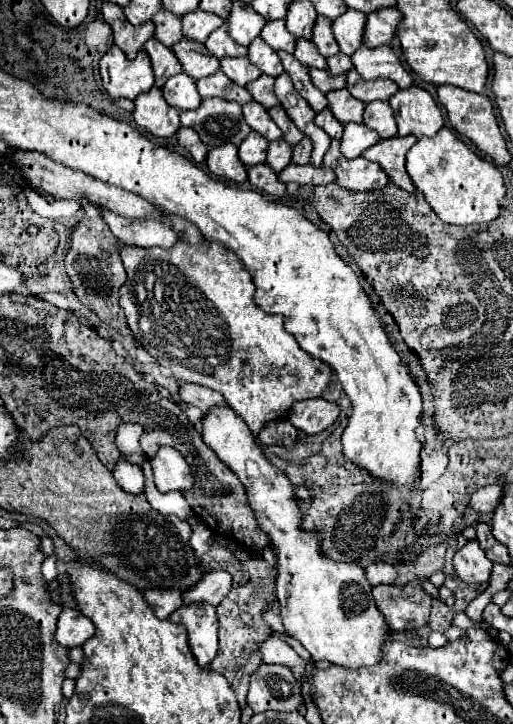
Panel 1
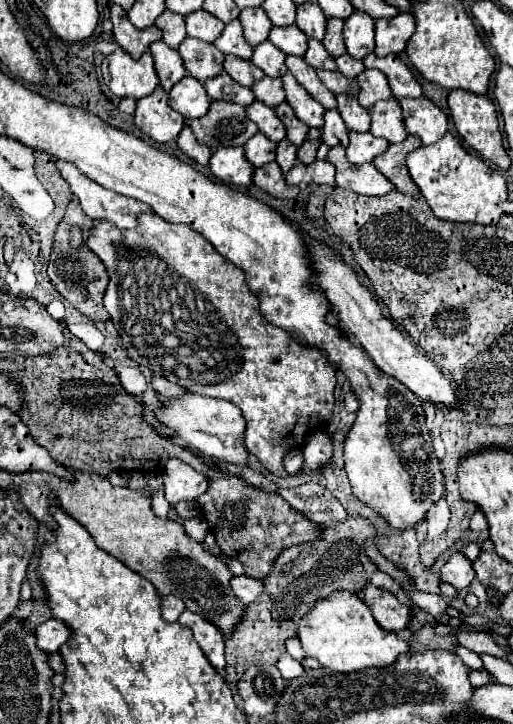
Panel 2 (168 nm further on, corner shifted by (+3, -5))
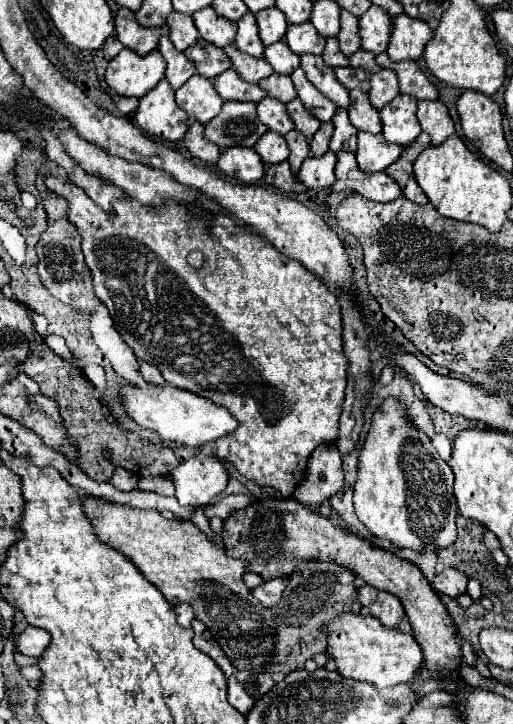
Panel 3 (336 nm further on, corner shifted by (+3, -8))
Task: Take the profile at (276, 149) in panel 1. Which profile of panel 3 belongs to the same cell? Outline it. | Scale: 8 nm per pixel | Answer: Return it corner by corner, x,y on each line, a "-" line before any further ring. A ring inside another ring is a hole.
295,129
289,131
285,139
287,139
289,151
291,151
291,155
289,155
287,161
291,163
291,171
297,175
301,163
309,157
309,143
307,143
307,137
299,135
299,131
295,131

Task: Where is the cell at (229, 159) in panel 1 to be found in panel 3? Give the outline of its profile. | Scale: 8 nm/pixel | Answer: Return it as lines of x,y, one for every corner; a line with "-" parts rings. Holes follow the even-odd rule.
229,147
221,151
221,157
217,161
217,167
241,181
241,183
259,183
265,175
265,163
263,159
257,155
255,149
247,149
247,147

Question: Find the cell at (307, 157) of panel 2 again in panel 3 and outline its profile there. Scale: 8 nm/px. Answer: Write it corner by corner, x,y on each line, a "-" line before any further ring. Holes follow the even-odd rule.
329,121
329,123
321,123
319,131
313,135
313,139
311,139
311,143
309,143
309,145
311,145
311,153
313,153
315,157
323,155
323,153
329,149
331,131
333,131
333,127
331,127
331,121

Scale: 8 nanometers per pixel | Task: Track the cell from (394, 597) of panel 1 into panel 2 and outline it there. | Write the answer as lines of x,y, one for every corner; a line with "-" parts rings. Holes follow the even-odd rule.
367,584
363,590
363,600
371,608
373,618
385,630
401,632
403,628
407,628
411,620
411,610
405,604
401,604
391,592

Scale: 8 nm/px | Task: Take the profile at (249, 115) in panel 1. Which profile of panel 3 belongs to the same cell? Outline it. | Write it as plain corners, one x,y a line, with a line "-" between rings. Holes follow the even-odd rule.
265,97
257,103
257,115
263,119
263,123
269,127
269,131
275,131
279,135
287,135
295,125
291,123
291,117
287,115
287,107
279,103
279,99

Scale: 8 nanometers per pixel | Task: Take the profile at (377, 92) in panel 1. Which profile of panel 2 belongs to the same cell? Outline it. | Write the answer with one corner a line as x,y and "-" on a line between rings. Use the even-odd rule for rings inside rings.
363,70
359,76
357,76
357,84
359,84
359,94
357,94
357,100
363,108
371,108
375,102
379,100
389,100
393,94
391,94
391,88
387,84
387,78
383,72
379,70

